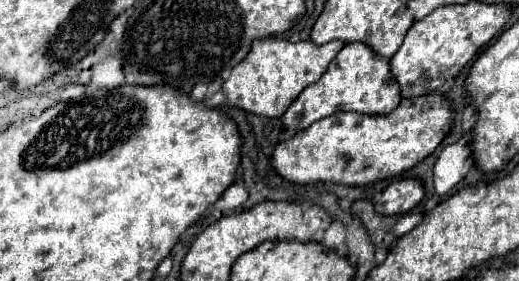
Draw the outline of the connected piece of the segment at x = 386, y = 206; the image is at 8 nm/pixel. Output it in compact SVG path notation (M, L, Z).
M399 178L393 180L375 202L377 214L405 214L415 208L423 198L423 184L417 178Z

